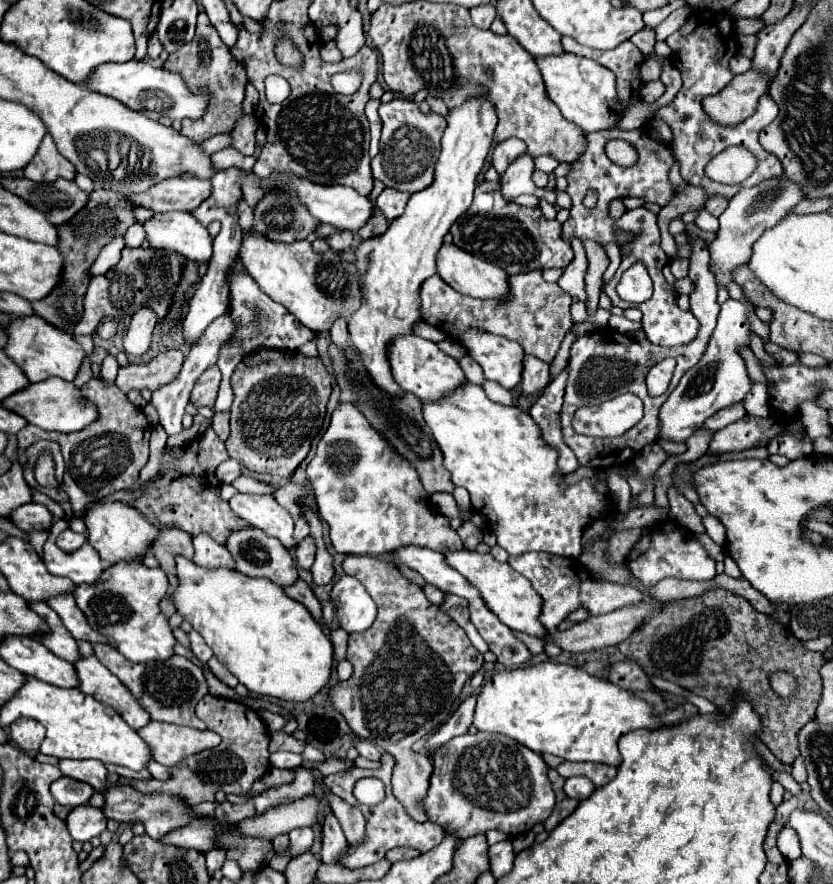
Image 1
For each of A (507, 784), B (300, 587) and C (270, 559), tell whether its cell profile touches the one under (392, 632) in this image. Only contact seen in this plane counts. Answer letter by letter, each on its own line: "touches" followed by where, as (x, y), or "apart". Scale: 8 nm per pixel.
A: touches (427, 790)
B: apart
C: apart

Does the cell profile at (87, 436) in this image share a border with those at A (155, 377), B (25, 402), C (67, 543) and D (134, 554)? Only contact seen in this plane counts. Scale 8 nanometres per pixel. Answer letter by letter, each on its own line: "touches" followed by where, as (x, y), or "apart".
A: touches (119, 388)
B: touches (74, 431)
C: touches (75, 531)
D: touches (84, 525)

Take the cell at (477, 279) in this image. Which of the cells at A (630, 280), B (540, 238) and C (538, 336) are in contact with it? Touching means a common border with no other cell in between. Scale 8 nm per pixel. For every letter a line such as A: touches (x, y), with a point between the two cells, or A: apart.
A: apart
B: touches (481, 258)
C: touches (473, 296)

